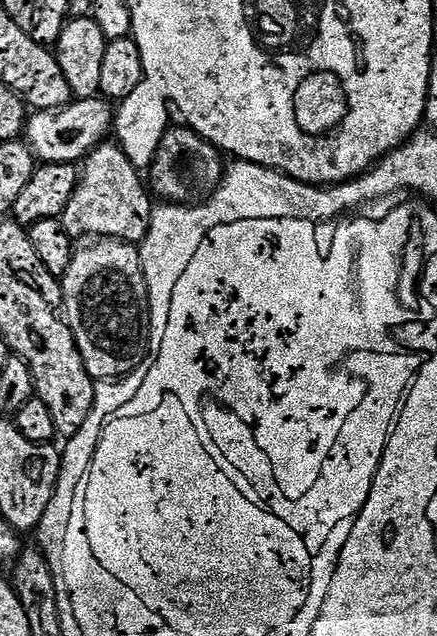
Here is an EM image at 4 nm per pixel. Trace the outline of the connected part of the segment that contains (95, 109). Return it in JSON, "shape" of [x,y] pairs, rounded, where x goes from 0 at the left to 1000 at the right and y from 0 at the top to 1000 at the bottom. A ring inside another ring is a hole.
{"shape":[[[231,153],[176,156],[140,173],[92,173],[66,181],[55,217],[94,256],[174,258],[245,219],[261,198],[261,173]]]}

